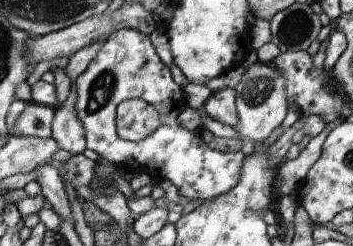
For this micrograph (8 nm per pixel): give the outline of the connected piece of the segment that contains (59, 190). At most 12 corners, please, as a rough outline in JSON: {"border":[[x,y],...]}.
{"border":[[52,162],[35,169],[42,196],[75,224],[62,178]]}

